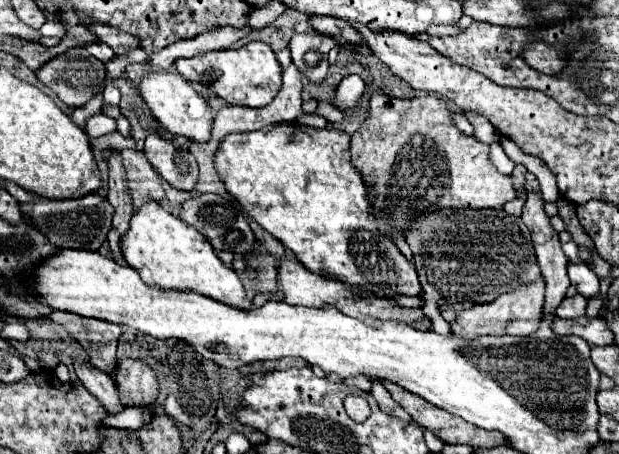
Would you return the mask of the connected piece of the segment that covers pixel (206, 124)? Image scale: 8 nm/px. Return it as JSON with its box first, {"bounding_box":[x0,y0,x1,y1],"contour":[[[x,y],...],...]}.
{"bounding_box":[139,72,213,142],"contour":[[[147,72],[139,82],[139,92],[143,102],[149,106],[151,114],[173,134],[205,142],[209,140],[211,122],[213,122],[213,110],[211,106],[189,86],[189,82],[181,74],[173,72]]]}

